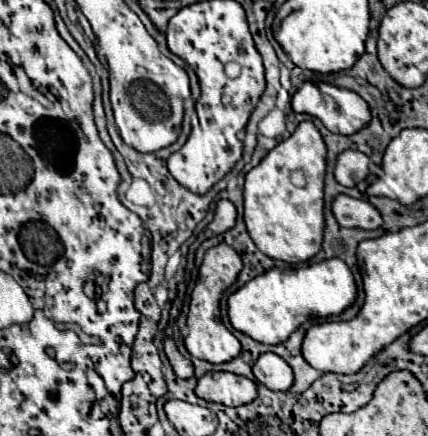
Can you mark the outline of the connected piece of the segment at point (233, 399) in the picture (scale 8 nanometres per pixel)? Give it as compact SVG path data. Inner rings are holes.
M206 372L202 378L198 378L194 392L198 398L210 402L240 406L256 398L256 384L244 376L236 376L230 372Z

